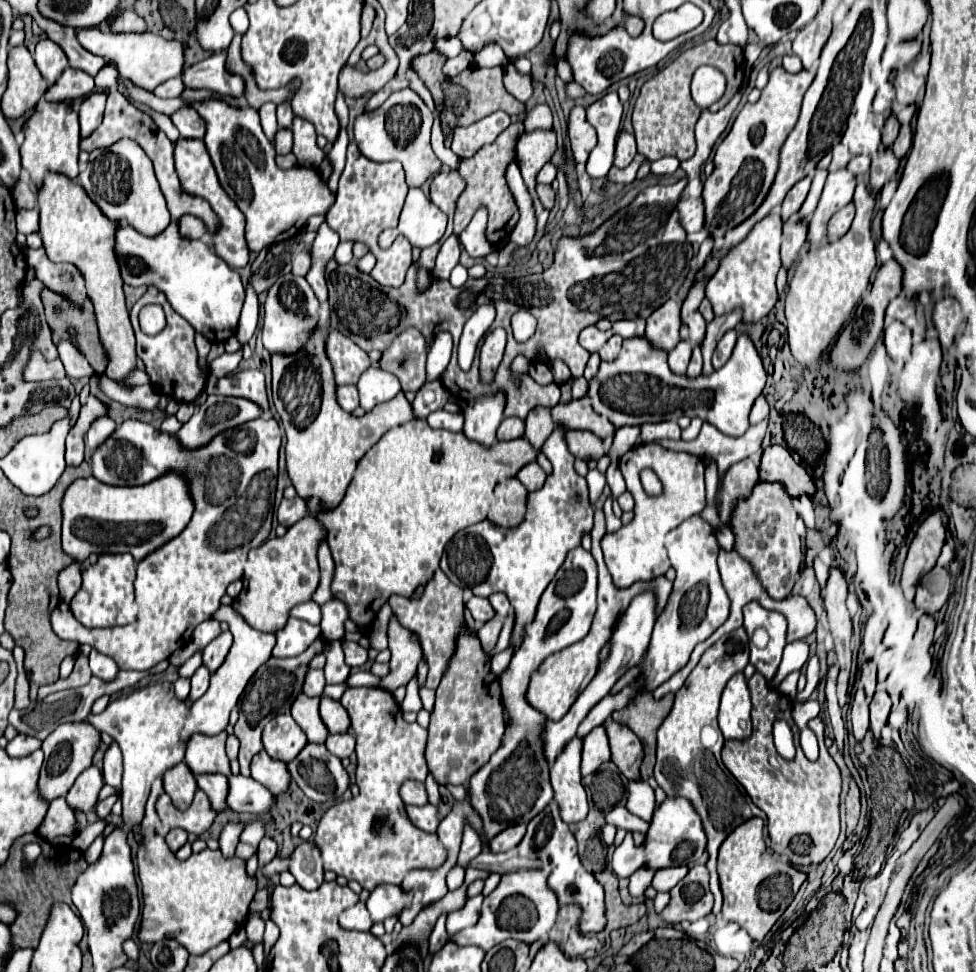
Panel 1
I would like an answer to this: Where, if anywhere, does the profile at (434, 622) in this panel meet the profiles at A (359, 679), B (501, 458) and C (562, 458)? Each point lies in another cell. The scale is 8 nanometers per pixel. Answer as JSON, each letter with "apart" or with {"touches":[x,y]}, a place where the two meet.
{"A":"apart","B":{"touches":[398,595]},"C":{"touches":[451,580]}}

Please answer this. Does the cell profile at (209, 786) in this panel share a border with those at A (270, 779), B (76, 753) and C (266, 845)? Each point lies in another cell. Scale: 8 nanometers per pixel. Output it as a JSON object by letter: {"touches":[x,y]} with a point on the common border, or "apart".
{"A":"apart","B":"apart","C":"apart"}

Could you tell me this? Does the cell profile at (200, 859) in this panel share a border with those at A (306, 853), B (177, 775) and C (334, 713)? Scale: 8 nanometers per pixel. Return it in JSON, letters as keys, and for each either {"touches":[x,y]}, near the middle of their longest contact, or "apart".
{"A":"apart","B":{"touches":[163,784]},"C":"apart"}

